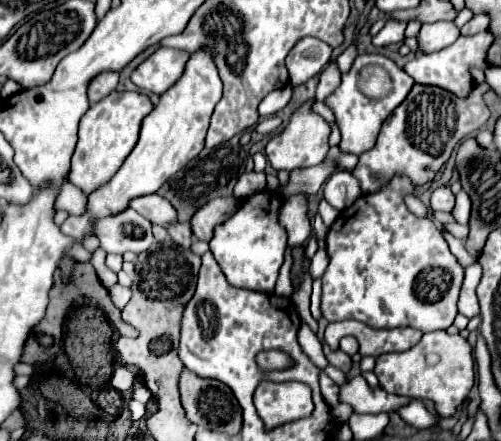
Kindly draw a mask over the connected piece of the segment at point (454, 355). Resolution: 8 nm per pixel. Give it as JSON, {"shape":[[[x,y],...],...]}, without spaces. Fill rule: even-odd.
{"shape":[[[445,330],[423,334],[421,342],[405,352],[389,352],[377,358],[375,374],[383,390],[415,400],[431,400],[441,418],[451,418],[457,406],[467,398],[475,384],[473,348],[463,336],[451,336]]]}

